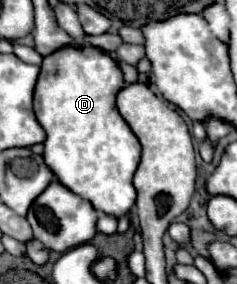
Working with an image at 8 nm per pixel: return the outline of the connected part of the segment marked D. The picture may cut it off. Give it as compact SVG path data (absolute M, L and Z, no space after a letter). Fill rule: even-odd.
M63 47L43 59L33 97L37 121L47 133L45 165L61 185L89 199L97 211L117 219L135 205L133 175L141 159L141 145L115 107L115 95L121 87L123 73L103 49Z

